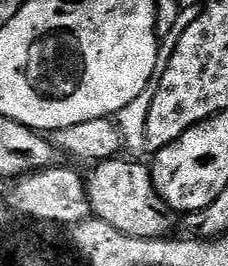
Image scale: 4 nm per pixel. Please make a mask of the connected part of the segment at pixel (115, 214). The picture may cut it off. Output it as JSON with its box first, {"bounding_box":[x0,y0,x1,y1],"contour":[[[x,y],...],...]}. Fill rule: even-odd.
{"bounding_box":[87,157,174,239],"contour":[[[129,157],[108,159],[96,164],[87,175],[89,205],[92,214],[102,219],[107,225],[127,233],[131,237],[163,239],[170,234],[174,216],[159,197],[153,184],[153,172],[141,163],[132,163]],[[173,218],[173,219],[172,219]]]}

